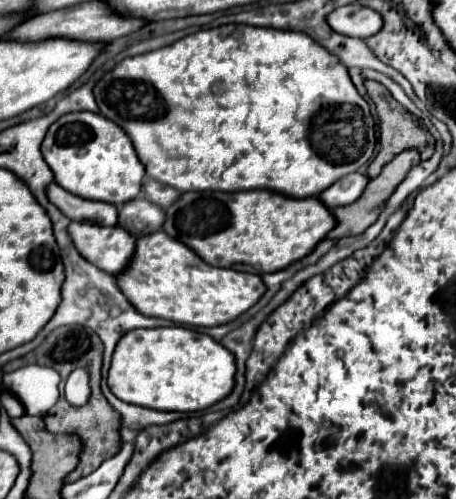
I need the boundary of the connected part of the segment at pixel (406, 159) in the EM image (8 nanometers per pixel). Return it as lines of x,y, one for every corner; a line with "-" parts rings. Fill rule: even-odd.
403,151
401,155
397,155
391,163
387,163
383,167
383,171
375,177
375,179
369,179
369,185
365,189
365,193
361,195
361,199
357,199
357,203
351,203
351,205
345,205
345,207
337,207
333,209
333,215
337,217
337,225
335,229
329,233
331,239
341,239
345,235
361,235
369,225
373,225
377,221
377,215
385,209
385,203
387,199
393,195
393,191
397,189
397,185
405,179
405,175
411,171
411,167
415,167
417,163
421,163
421,157
419,157
419,151

